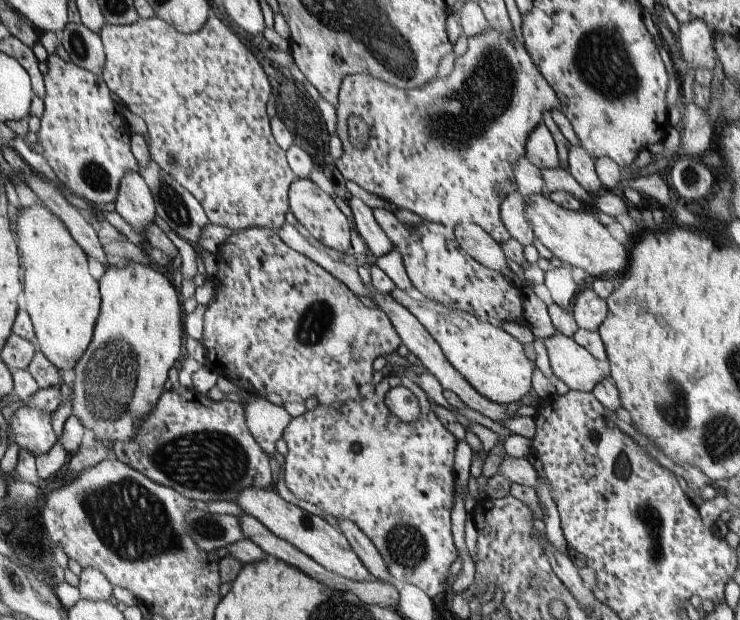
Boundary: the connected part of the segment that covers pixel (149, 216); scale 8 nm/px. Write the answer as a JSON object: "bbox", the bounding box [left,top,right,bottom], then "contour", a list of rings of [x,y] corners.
{"bbox":[115,172,157,235],"contour":[[[128,172],[121,180],[115,210],[136,232],[143,235],[144,228],[154,222],[157,213],[156,201],[140,174]]]}

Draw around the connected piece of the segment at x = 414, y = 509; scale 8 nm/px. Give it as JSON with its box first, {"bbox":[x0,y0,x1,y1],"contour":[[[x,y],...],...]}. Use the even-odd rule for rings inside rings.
{"bbox":[282,374,456,600],"contour":[[[388,374],[375,386],[374,394],[368,396],[368,398],[364,398],[364,400],[350,400],[346,404],[334,402],[332,406],[322,406],[319,404],[315,410],[306,411],[302,415],[293,418],[289,426],[286,427],[285,435],[282,438],[288,446],[288,453],[285,456],[284,463],[284,478],[288,490],[296,498],[314,504],[314,506],[317,506],[320,510],[337,520],[347,519],[354,522],[360,528],[360,531],[374,544],[378,552],[380,552],[389,574],[394,578],[396,583],[409,583],[418,586],[430,599],[434,600],[436,594],[440,594],[442,588],[445,588],[444,580],[446,580],[446,574],[448,574],[452,562],[456,560],[456,548],[454,548],[452,530],[450,530],[450,512],[452,512],[452,506],[454,506],[454,486],[456,486],[456,476],[454,476],[456,438],[450,434],[449,429],[430,410],[430,402],[426,398],[426,392],[422,392],[420,387],[416,386],[416,383],[410,382],[409,378],[405,375],[394,376],[394,374]],[[398,386],[406,386],[406,388],[409,388],[414,393],[414,396],[417,396],[421,410],[418,420],[414,420],[414,422],[402,422],[384,404],[387,392]]]}

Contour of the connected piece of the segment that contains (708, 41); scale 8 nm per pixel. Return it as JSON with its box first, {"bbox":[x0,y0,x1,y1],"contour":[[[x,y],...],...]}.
{"bbox":[676,17,716,70],"contour":[[[701,17],[690,20],[688,24],[680,24],[679,33],[676,38],[679,40],[679,50],[683,60],[692,64],[696,70],[716,68],[716,50],[712,46],[712,32],[710,25]]]}

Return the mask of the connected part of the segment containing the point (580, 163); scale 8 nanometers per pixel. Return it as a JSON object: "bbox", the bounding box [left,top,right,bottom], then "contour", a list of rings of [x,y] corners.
{"bbox":[568,145,604,196],"contour":[[[582,145],[570,146],[568,160],[570,173],[582,185],[583,192],[592,196],[603,191],[604,186],[595,171],[595,159],[582,148]]]}

